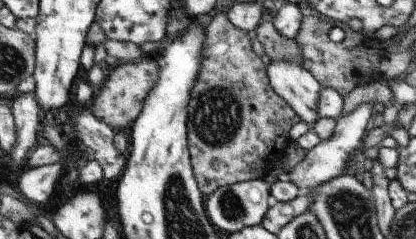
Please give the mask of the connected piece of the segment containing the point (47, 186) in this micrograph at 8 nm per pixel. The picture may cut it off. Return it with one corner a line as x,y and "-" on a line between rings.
58,160
51,165
24,169
22,174
18,176
16,188
18,188
23,198
30,201
32,205
42,204
48,200
50,193
53,191
61,166

